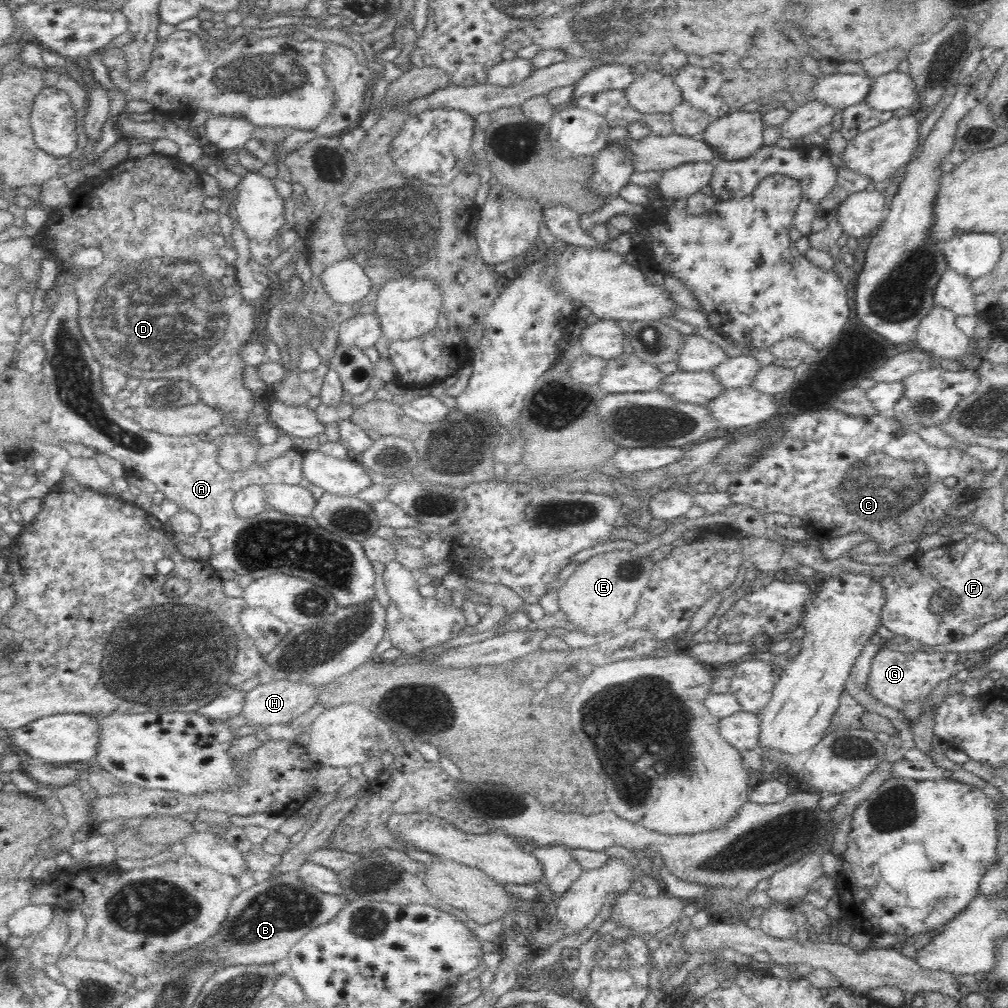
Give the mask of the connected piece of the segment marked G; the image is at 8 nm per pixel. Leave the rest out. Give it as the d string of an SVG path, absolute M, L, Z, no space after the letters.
M883 647L872 659L866 684L871 695L879 702L900 711L912 702L925 699L941 680L954 678L957 672L966 670L969 666L983 667L986 657L983 650L962 653L940 653L934 650L903 653Z

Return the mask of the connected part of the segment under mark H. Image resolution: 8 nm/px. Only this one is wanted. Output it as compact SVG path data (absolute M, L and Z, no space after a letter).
M274 680L270 683L260 683L247 692L241 715L246 718L246 724L250 726L287 724L316 704L322 688L322 686L310 686L309 684L301 684L301 682L292 682L291 680Z

